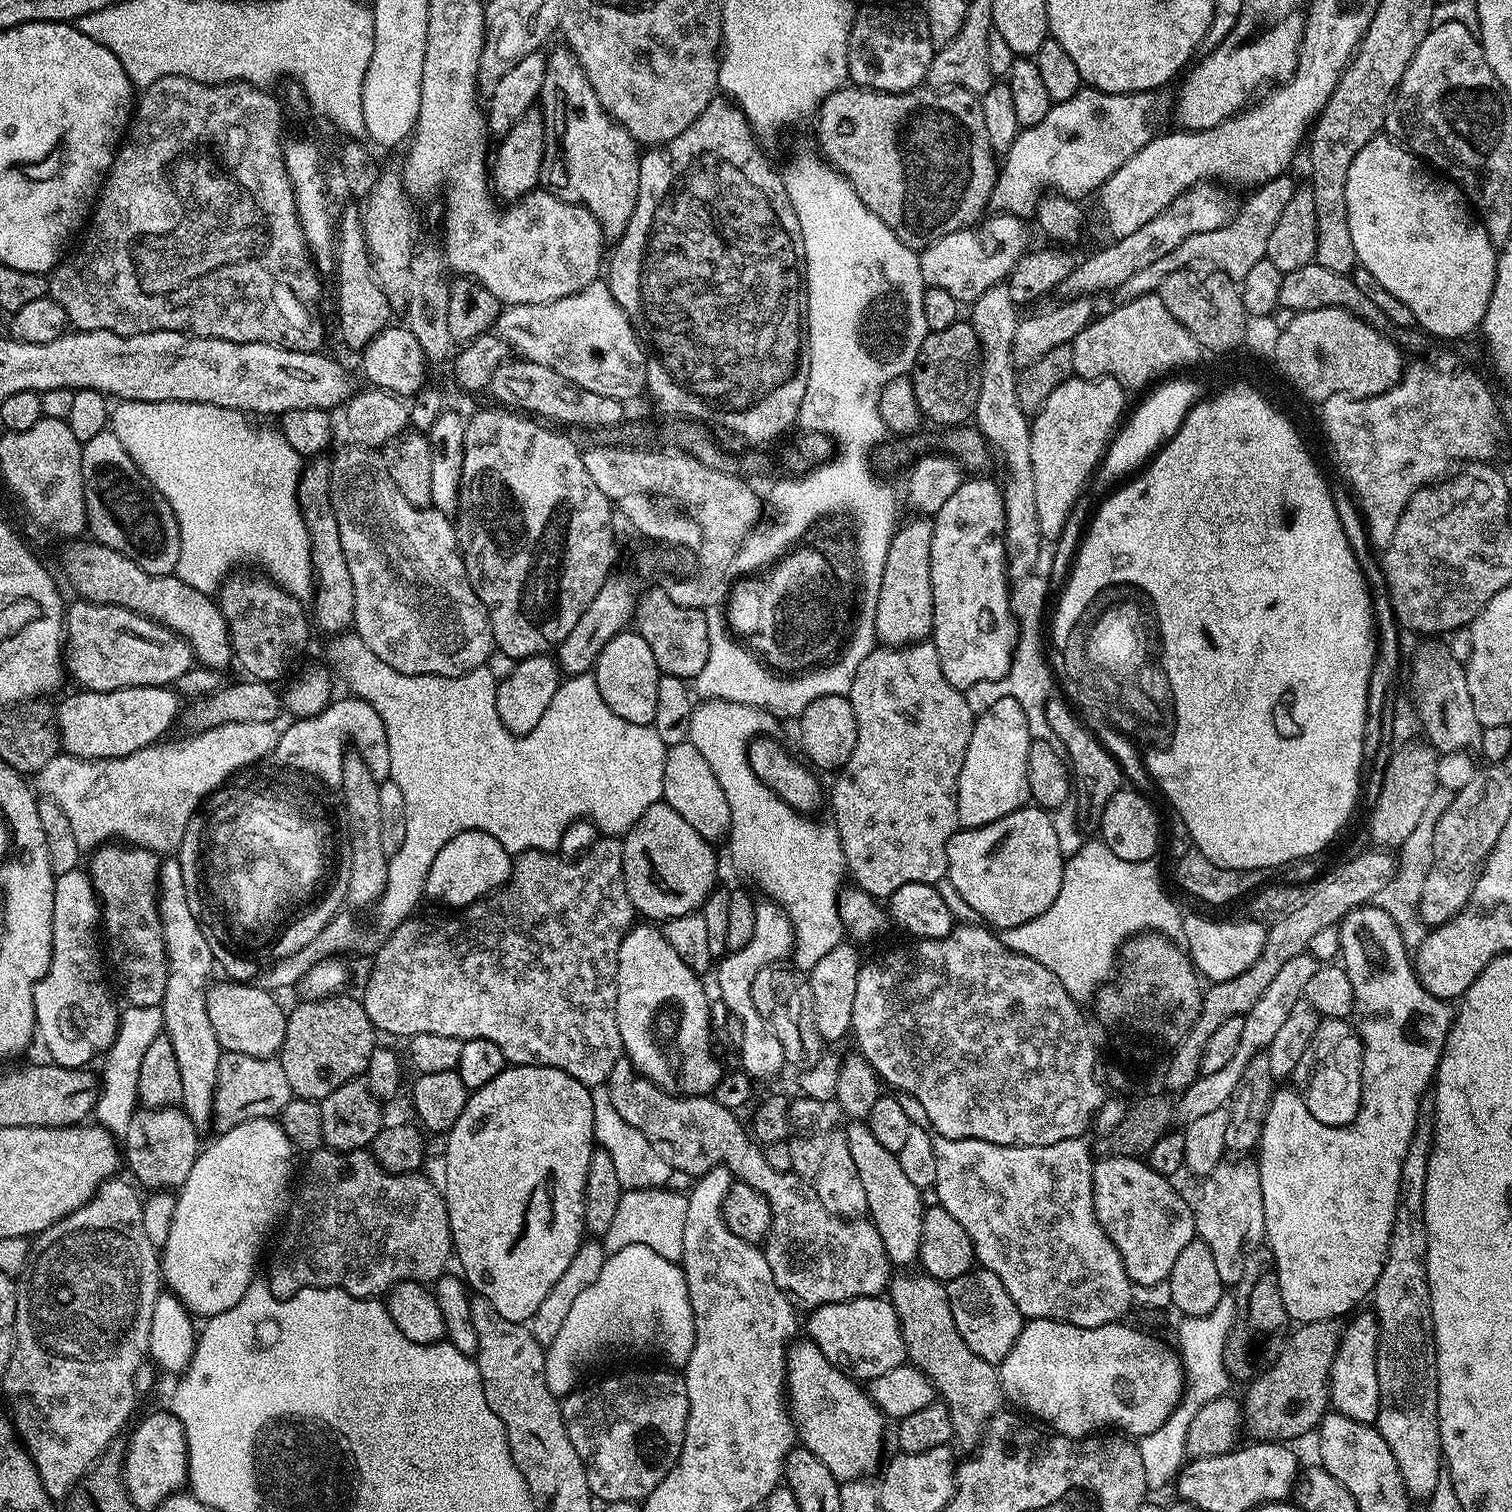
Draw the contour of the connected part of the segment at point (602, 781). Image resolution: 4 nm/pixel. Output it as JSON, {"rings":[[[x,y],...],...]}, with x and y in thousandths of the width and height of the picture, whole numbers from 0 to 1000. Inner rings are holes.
{"rings":[[[225,419],[222,423],[222,424],[220,426],[220,437],[225,441],[225,444],[228,446],[228,451],[230,452],[229,457],[238,463],[245,464],[245,467],[247,467],[247,470],[250,470],[250,475],[253,475],[253,478],[255,480],[255,491],[258,493],[258,515],[263,520],[263,522],[266,522],[266,528],[269,530],[269,557],[263,561],[260,566],[257,566],[255,586],[247,599],[247,602],[249,602],[249,611],[250,613],[254,614],[255,617],[261,615],[265,610],[271,608],[276,603],[274,601],[277,599],[278,595],[281,595],[282,578],[284,578],[284,573],[287,573],[287,567],[290,567],[290,562],[292,562],[292,560],[295,560],[295,557],[298,557],[298,554],[306,552],[308,549],[316,549],[329,554],[329,557],[332,557],[334,562],[339,565],[345,563],[367,564],[370,555],[373,553],[373,550],[380,542],[384,542],[386,540],[389,542],[392,542],[399,550],[397,551],[400,554],[410,554],[419,546],[419,544],[422,544],[422,541],[425,541],[425,538],[427,538],[427,536],[430,536],[430,533],[437,531],[440,493],[438,491],[438,488],[435,488],[433,481],[428,479],[420,479],[409,475],[409,472],[406,472],[406,470],[403,470],[403,467],[401,467],[401,464],[396,456],[394,446],[375,448],[366,459],[364,467],[361,467],[361,472],[358,472],[358,478],[356,478],[356,480],[353,480],[353,483],[351,483],[351,485],[339,487],[337,483],[335,483],[332,475],[329,475],[329,467],[328,466],[329,450],[328,447],[324,446],[324,443],[321,440],[311,443],[307,447],[272,447],[261,443],[261,440],[255,440],[255,438],[253,438],[253,435],[250,435],[250,433],[247,433],[247,430],[245,430],[245,427],[242,427],[242,425],[239,425],[239,422],[237,420]],[[329,532],[331,533],[332,532],[341,533],[343,538],[329,538],[331,537]]]}

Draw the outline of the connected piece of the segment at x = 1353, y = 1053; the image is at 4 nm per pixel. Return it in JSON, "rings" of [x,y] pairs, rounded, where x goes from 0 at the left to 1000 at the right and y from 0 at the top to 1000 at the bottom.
{"rings":[[[874,674],[869,687],[866,687],[866,692],[864,692],[853,712],[869,740],[880,746],[894,743],[901,729],[902,690],[899,688],[899,682],[893,678],[892,675]]]}

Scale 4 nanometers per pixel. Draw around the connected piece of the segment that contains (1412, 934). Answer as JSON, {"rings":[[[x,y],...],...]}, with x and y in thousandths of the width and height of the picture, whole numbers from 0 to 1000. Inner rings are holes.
{"rings":[[[945,538],[941,540],[938,546],[933,550],[933,554],[925,562],[925,571],[923,577],[921,581],[911,589],[909,598],[909,600],[917,602],[919,607],[926,613],[926,617],[932,628],[937,628],[940,624],[943,618],[943,612],[939,607],[939,595],[940,594],[940,586],[943,584],[943,578],[946,575],[946,570],[948,570],[948,546],[950,540]]]}

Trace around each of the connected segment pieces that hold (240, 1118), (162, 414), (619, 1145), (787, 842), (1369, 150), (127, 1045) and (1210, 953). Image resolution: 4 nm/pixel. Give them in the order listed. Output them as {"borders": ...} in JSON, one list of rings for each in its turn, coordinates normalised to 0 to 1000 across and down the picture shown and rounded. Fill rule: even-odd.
{"borders":[[[[146,695],[144,702],[144,716],[143,716],[143,728],[140,735],[140,745],[144,749],[152,747],[160,742],[166,741],[177,741],[185,739],[185,735],[194,728],[192,716],[189,716],[189,708],[187,708],[185,700],[177,698],[176,700],[165,700],[165,697],[155,697]]],[[[86,265],[79,266],[73,271],[73,285],[77,288],[78,292],[86,300],[86,303],[91,308],[91,311],[97,315],[102,322],[112,332],[112,337],[115,337],[115,343],[118,343],[118,351],[119,351],[119,366],[118,366],[118,374],[115,380],[123,388],[128,388],[128,390],[134,390],[138,393],[145,392],[149,382],[147,377],[155,372],[157,374],[161,374],[161,370],[165,370],[167,373],[173,373],[174,378],[177,379],[179,384],[185,389],[188,389],[196,397],[204,398],[208,394],[208,382],[206,380],[206,362],[205,361],[205,353],[197,332],[197,324],[198,321],[198,313],[200,312],[200,302],[196,300],[194,295],[189,292],[189,290],[182,282],[169,283],[165,276],[161,272],[155,272],[151,270],[145,270],[141,267],[124,267],[113,265],[112,266],[94,266],[93,265]]],[[[401,717],[391,718],[393,729],[393,750],[394,756],[399,759],[406,768],[409,774],[409,782],[411,782],[413,787],[416,786],[438,786],[446,778],[444,772],[438,767],[438,763],[430,758],[427,750],[425,747],[419,747],[417,742],[411,742],[409,734],[406,734],[406,729],[403,729],[403,721]]],[[[466,463],[461,465],[456,475],[456,485],[454,490],[462,495],[462,498],[469,504],[475,515],[480,528],[483,530],[484,549],[484,569],[495,577],[495,579],[505,589],[505,592],[515,599],[521,605],[524,611],[525,626],[522,633],[523,637],[534,644],[538,639],[541,639],[552,626],[559,621],[558,611],[554,604],[554,594],[556,588],[560,582],[558,563],[556,559],[556,552],[550,544],[542,545],[532,538],[526,537],[517,526],[513,526],[501,515],[495,503],[495,493],[501,488],[507,487],[515,479],[514,474],[501,467],[496,467],[491,464],[480,464],[479,463]]],[[[911,89],[893,107],[893,115],[890,115],[890,142],[899,177],[906,179],[925,200],[930,200],[937,214],[945,223],[963,225],[981,215],[989,186],[991,164],[962,120],[950,115],[928,95]]],[[[85,665],[83,667],[79,669],[79,678],[77,682],[75,689],[67,698],[67,702],[69,701],[69,714],[67,712],[67,716],[65,720],[62,733],[63,743],[65,743],[67,746],[71,746],[77,753],[81,753],[83,750],[83,747],[86,747],[86,739],[91,733],[91,708],[94,708],[94,700],[97,697],[97,694],[101,690],[102,687],[104,687],[108,683],[108,666]]],[[[783,606],[782,624],[786,634],[797,649],[804,649],[819,647],[821,642],[827,642],[835,631],[835,626],[839,617],[837,612],[825,607],[821,608],[801,608],[799,606]]]]}

